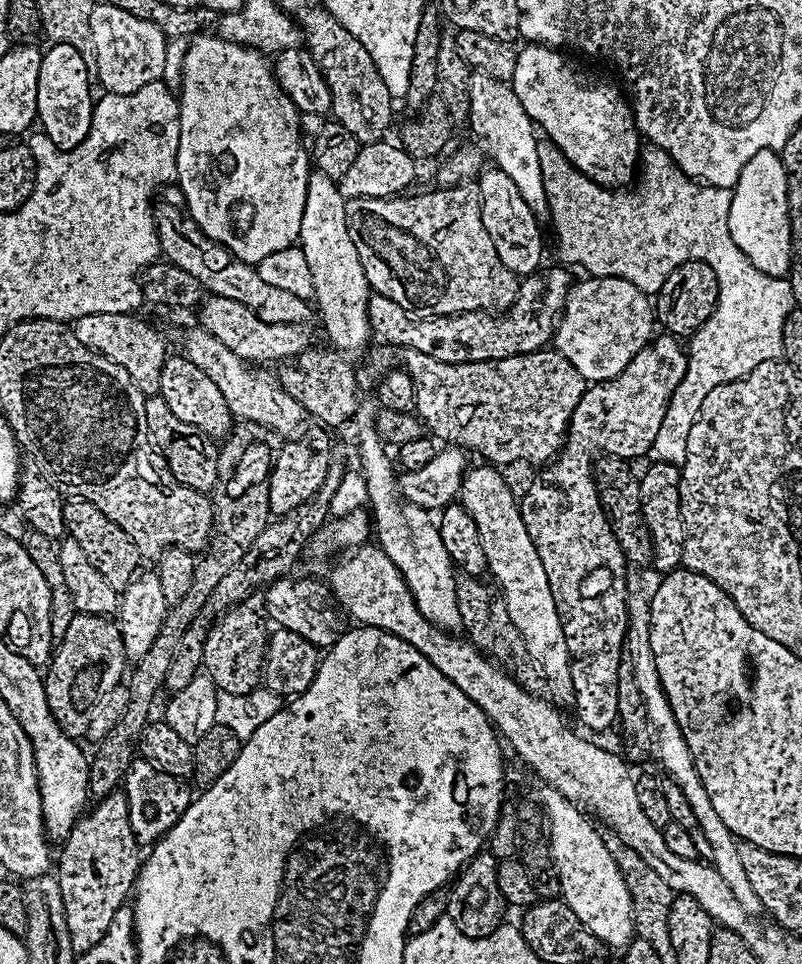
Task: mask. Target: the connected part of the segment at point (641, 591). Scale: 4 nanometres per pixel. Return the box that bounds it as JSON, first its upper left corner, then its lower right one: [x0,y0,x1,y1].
[626,566,760,910]

